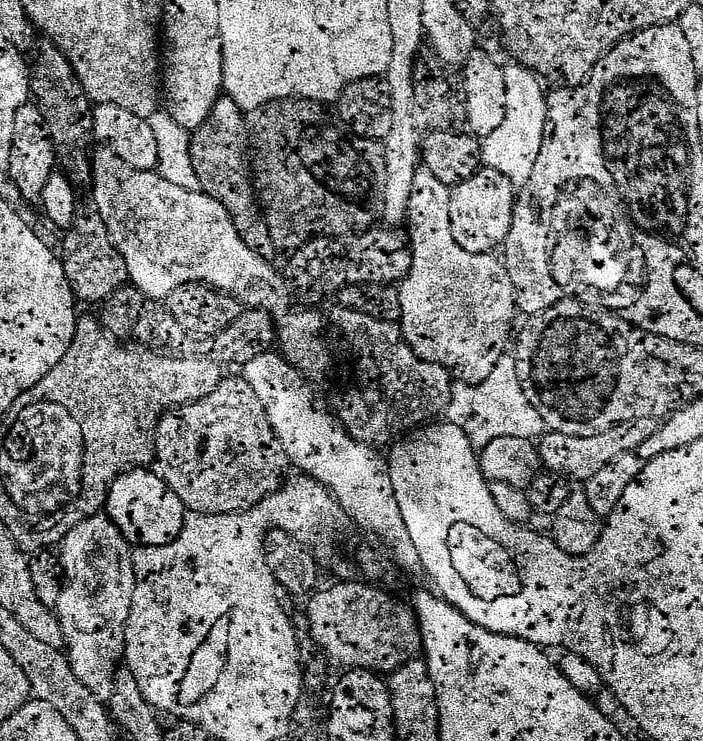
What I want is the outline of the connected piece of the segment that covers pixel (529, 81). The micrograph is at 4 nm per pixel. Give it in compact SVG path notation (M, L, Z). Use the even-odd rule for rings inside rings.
M519 62L503 65L504 77L504 117L502 126L482 140L483 167L498 170L498 174L506 174L512 187L519 190L530 182L530 174L534 174L534 162L538 162L539 150L547 128L547 100L545 90L540 89L540 80L531 71L529 65Z

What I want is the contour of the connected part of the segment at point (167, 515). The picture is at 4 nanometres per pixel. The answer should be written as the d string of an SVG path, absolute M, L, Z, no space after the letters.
M124 470L108 490L106 516L129 545L157 548L176 540L184 529L186 509L178 494L171 492L155 471L145 474Z

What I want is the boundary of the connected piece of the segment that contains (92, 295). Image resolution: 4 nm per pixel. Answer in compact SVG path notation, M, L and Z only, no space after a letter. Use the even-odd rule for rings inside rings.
M77 215L76 223L63 233L64 252L62 251L62 263L64 273L72 287L72 295L77 301L88 304L103 305L115 294L121 291L126 284L124 260L116 253L116 247L108 237L108 231L103 220Z

